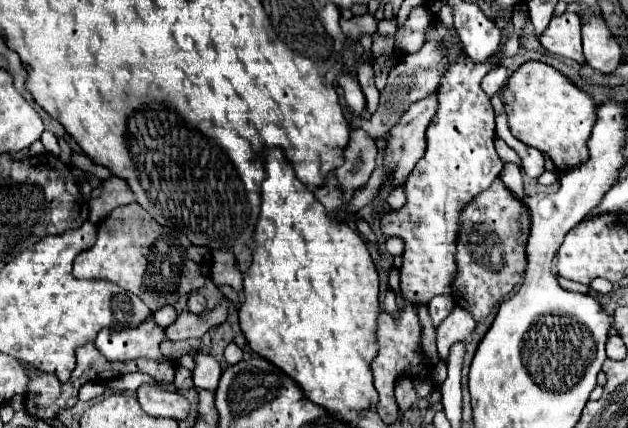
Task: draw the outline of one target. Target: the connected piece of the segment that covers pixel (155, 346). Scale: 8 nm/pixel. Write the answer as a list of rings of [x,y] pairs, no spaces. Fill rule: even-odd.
[[[150,315],[146,321],[142,321],[142,325],[138,325],[138,329],[102,329],[102,333],[96,337],[96,347],[108,361],[126,361],[138,357],[160,361],[164,358],[160,344],[165,338],[165,330],[158,327]]]

